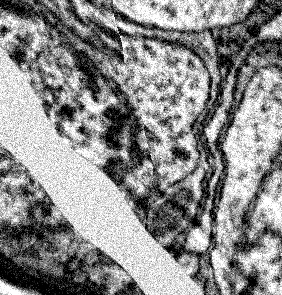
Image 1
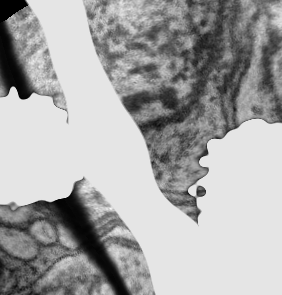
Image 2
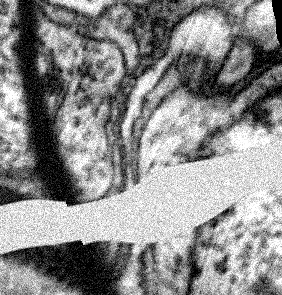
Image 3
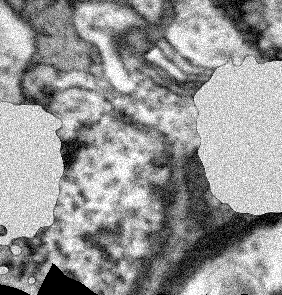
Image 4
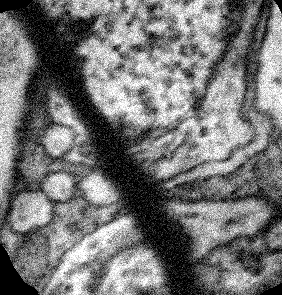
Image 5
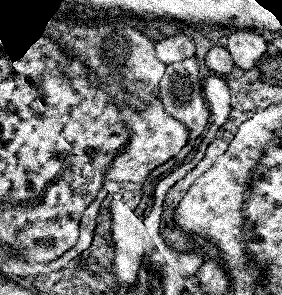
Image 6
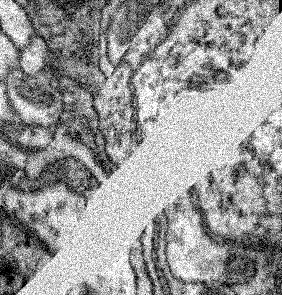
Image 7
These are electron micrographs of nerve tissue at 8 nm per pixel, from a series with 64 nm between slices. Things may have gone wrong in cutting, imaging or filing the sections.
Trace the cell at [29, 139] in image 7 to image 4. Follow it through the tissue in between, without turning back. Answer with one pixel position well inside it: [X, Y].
[148, 0]

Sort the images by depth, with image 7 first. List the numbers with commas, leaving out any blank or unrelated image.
7, 6, 5, 4, 3, 2, 1

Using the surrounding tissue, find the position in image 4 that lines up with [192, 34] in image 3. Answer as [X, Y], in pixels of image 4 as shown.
[90, 17]

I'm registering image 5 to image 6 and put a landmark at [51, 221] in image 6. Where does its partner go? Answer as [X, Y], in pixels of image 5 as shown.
[215, 132]

